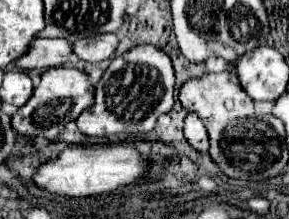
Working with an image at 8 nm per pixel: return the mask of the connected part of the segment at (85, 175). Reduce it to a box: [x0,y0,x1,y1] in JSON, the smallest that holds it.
[34,146,146,196]

